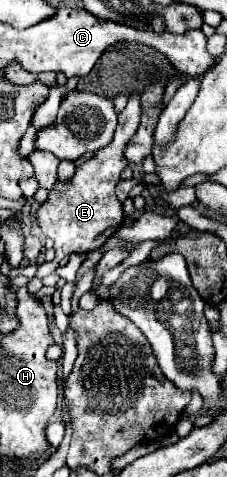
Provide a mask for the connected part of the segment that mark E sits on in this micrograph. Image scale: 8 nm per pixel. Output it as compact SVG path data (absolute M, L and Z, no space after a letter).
M134 91L130 93L124 111L118 113L118 127L114 133L114 141L106 149L98 151L92 159L82 163L70 181L58 181L50 191L48 201L38 207L38 225L42 233L54 241L55 251L55 258L51 263L43 263L39 266L36 273L38 278L43 279L53 273L59 267L62 257L66 255L96 251L124 223L126 215L122 211L122 203L118 201L114 189L120 181L120 173L128 167L128 161L124 157L124 147L134 137L138 125L140 125L140 93Z

